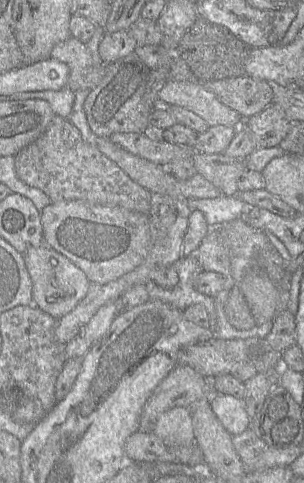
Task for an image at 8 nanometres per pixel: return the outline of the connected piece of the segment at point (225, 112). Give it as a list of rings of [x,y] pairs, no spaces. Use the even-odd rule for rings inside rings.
[[[169,79],[158,93],[158,103],[163,106],[177,105],[192,111],[210,127],[223,125],[237,128],[244,120],[237,111],[223,104],[200,82]]]

